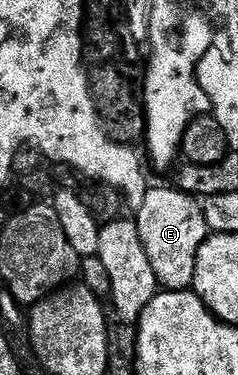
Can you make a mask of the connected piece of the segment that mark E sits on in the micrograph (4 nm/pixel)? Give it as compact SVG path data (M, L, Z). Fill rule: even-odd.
M153 185L147 197L143 197L143 205L135 212L135 222L158 284L166 291L190 290L195 277L197 254L203 241L211 234L205 220L204 206L194 196L173 185Z

